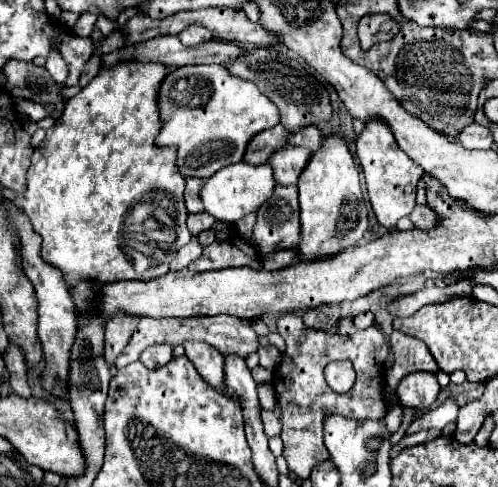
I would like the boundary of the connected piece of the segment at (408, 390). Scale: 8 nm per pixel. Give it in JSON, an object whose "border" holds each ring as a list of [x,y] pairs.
{"border":[[[424,371],[406,375],[396,387],[398,401],[404,407],[412,407],[418,411],[430,407],[436,401],[438,393],[440,393],[440,385],[436,381],[436,375],[424,373]]]}

